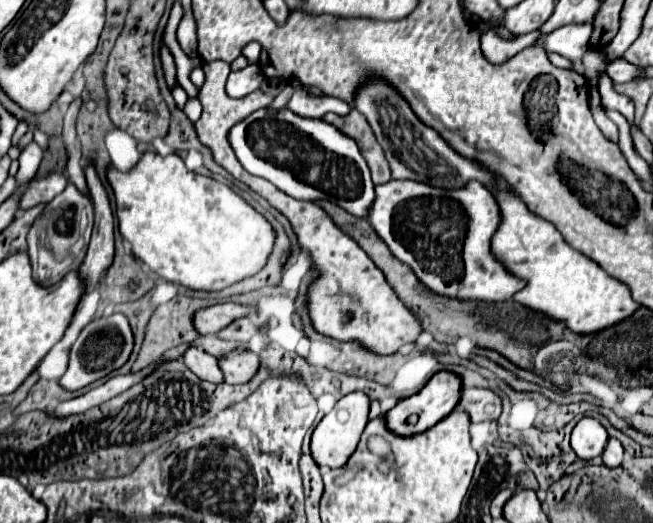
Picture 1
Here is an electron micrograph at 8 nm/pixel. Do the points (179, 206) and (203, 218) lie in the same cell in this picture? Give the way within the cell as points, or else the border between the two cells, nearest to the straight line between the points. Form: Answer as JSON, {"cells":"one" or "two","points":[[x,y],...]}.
{"cells":"one","points":[[196,208]]}

